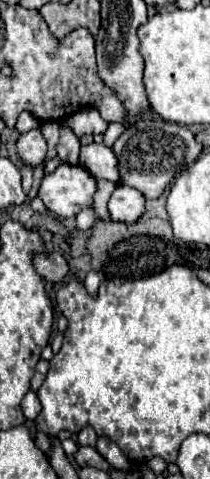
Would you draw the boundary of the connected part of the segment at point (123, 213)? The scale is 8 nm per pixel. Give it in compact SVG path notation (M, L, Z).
M117 185L109 199L109 213L113 221L135 223L145 213L145 195L135 187Z

